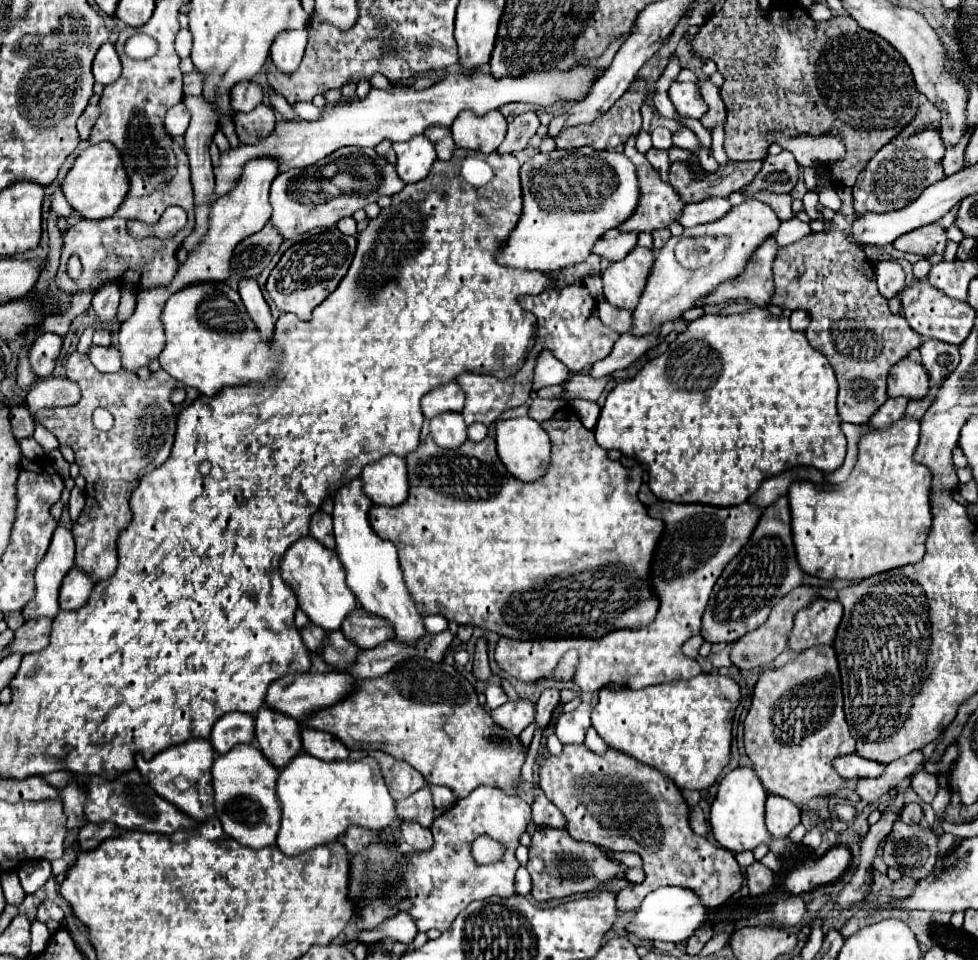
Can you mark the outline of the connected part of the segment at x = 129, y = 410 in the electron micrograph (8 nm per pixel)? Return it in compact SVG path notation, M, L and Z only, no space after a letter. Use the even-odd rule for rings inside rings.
M79 351L69 355L65 371L67 379L75 381L81 389L79 403L41 411L37 417L61 445L75 451L75 463L81 467L81 475L87 481L85 507L71 529L77 543L75 565L93 575L93 579L103 581L117 569L117 537L131 523L131 493L141 477L167 461L171 453L175 435L169 433L171 393L177 389L177 381L163 369L151 373L147 381L141 381L137 375L127 375L125 371L99 373L89 357ZM97 407L107 409L115 417L107 433L97 431L91 423L91 413Z

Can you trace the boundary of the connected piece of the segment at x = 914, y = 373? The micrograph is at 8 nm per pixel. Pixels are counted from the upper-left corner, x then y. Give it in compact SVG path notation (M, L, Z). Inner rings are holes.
M903 357L887 377L887 395L905 395L909 399L923 399L931 387L925 367L909 357Z

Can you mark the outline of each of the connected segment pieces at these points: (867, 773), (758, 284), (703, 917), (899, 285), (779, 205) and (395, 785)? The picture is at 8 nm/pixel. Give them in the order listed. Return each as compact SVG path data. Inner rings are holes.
M855 753L847 755L847 757L837 757L833 761L833 767L841 777L851 779L851 781L867 779L867 777L879 777L887 769L885 763L875 763L875 761L863 759L859 755L855 755Z
M769 237L763 243L763 247L759 247L753 253L751 263L745 267L745 271L737 279L727 281L721 287L717 287L711 295L701 299L699 305L707 305L707 303L719 305L719 303L735 301L735 299L747 299L759 307L767 307L767 303L771 301L771 295L775 291L771 265L775 261L777 251L779 251L777 241L773 237Z
M659 887L651 891L643 899L641 907L633 913L633 921L627 925L627 933L637 939L663 939L671 943L683 943L705 921L707 921L707 911L693 891L683 887Z
M877 261L875 279L879 285L879 293L885 299L895 297L905 287L905 273L897 261Z
M763 191L763 193L755 195L755 199L765 201L767 205L771 205L781 221L789 221L789 219L795 217L795 213L791 211L791 201L793 201L791 195L773 195L773 193L765 193Z
M373 751L373 757L381 765L383 777L385 777L387 787L395 801L401 801L401 799L413 795L417 789L421 789L425 785L425 779L419 775L419 771L409 767L405 761L399 761L383 751Z

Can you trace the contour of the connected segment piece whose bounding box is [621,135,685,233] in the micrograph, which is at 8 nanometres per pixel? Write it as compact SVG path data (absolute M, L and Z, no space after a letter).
M633 135L631 139L627 139L623 153L635 163L635 169L639 169L637 175L639 175L641 199L639 199L639 207L635 209L635 213L631 215L631 219L627 219L627 221L621 225L621 229L623 229L623 231L627 229L627 231L639 231L639 233L641 233L641 231L653 231L653 229L669 227L669 225L671 225L673 221L677 221L677 217L683 213L685 203L683 203L683 199L679 199L679 193L673 191L671 183L665 183L665 181L661 179L661 175L657 173L657 169L653 169L653 165L637 151L635 141L637 141L637 135Z

